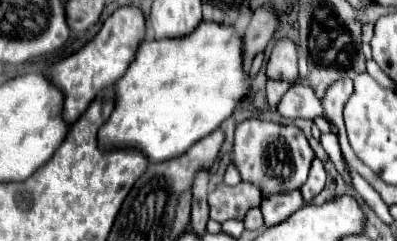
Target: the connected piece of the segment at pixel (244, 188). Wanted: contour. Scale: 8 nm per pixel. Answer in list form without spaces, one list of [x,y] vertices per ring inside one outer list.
[[[220,183],[210,195],[210,219],[224,223],[228,219],[244,219],[244,215],[260,205],[260,195],[256,187],[250,187],[250,183],[238,183],[236,187],[228,187]]]

